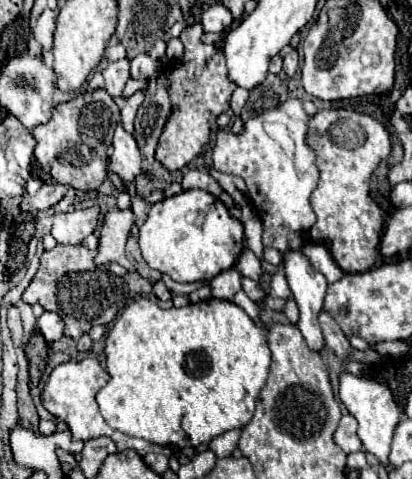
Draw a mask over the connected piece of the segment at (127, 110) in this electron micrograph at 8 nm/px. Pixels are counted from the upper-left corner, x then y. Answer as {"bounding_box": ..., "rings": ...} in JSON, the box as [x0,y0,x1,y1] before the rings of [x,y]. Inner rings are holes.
{"bounding_box":[121,90,145,132],"rings":[[[137,90],[137,92],[121,106],[121,122],[123,122],[123,126],[127,128],[127,132],[133,132],[133,118],[135,118],[135,112],[137,112],[137,108],[141,106],[143,98],[145,98],[145,90]]]}

